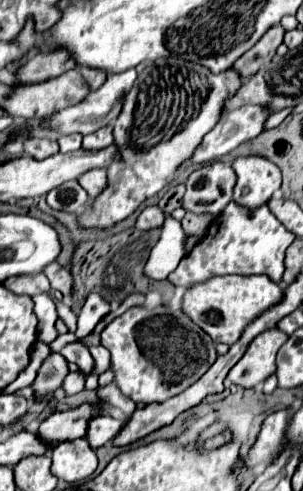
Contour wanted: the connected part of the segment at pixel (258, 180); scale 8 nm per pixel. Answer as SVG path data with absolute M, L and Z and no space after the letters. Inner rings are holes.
M238 157L232 169L238 175L234 203L246 207L250 213L266 205L272 193L280 189L280 169L264 157Z

